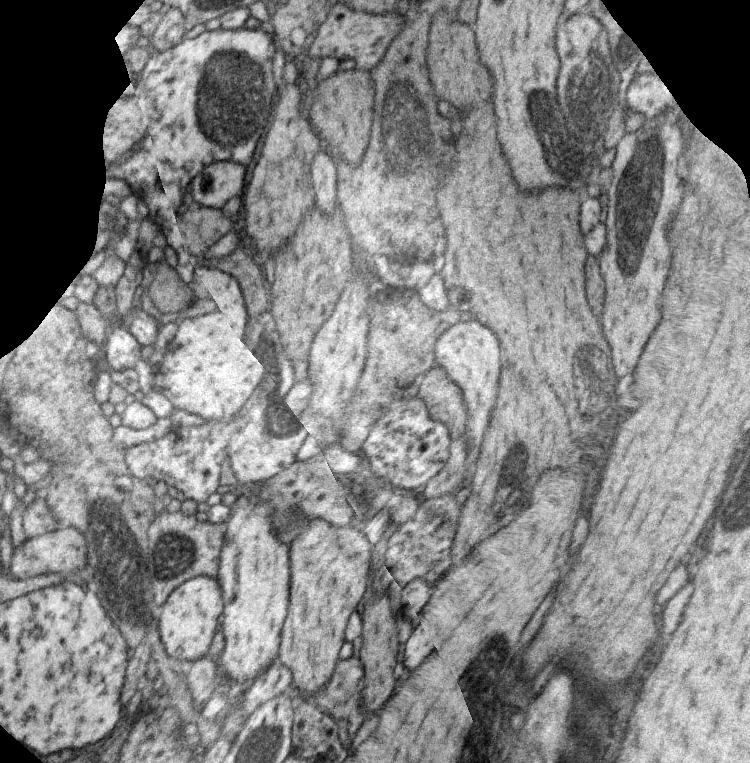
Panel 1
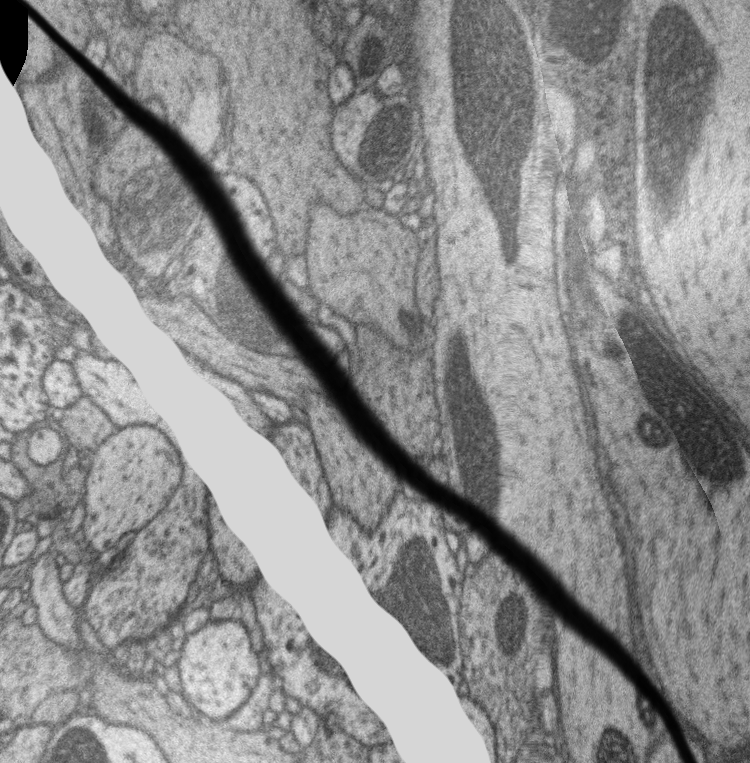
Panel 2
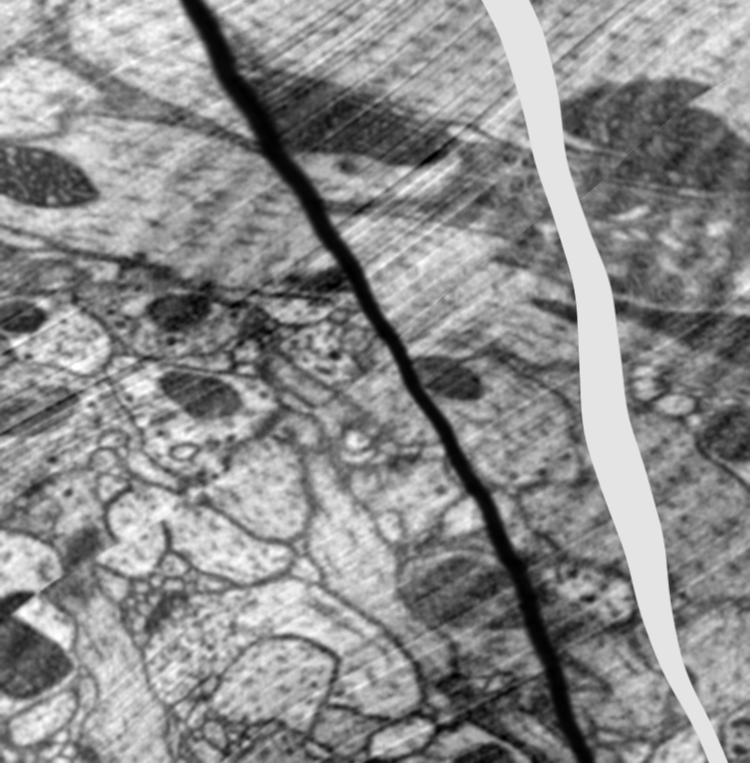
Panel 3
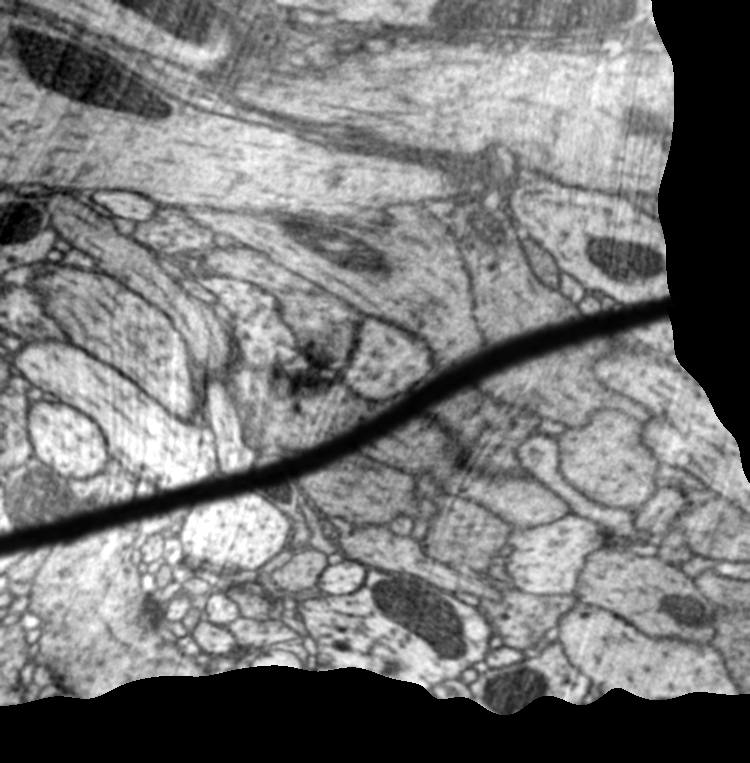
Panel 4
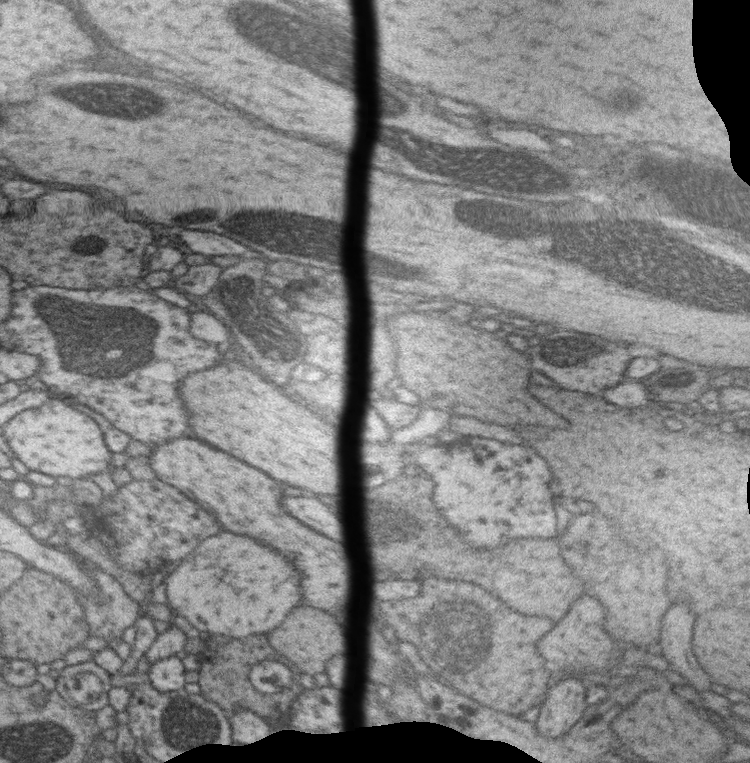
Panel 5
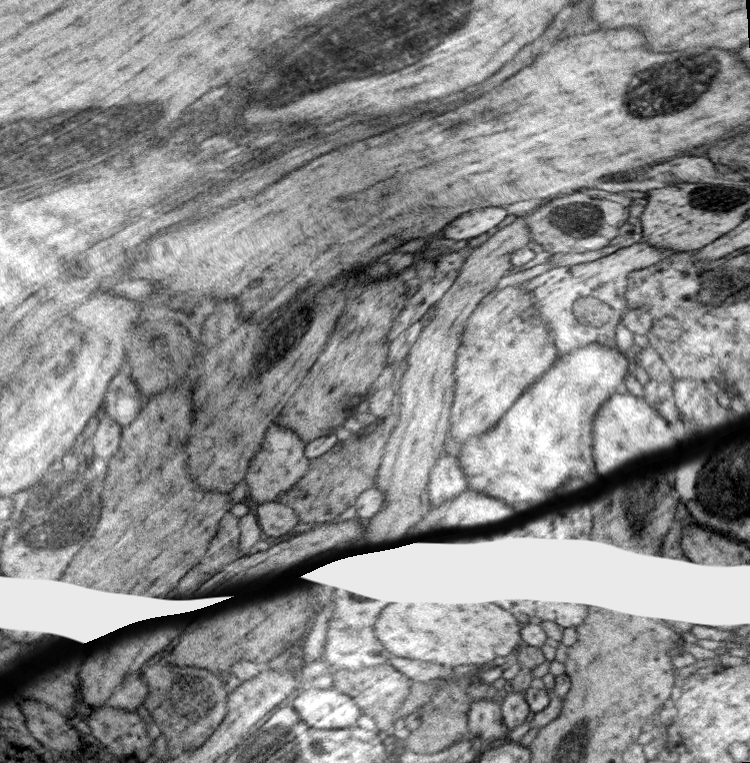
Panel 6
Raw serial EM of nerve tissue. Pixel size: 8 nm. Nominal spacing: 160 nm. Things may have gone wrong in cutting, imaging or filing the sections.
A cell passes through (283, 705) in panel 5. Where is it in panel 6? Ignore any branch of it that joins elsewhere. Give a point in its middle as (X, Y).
(447, 721)

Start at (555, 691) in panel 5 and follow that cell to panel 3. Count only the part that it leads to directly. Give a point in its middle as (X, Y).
(676, 760)

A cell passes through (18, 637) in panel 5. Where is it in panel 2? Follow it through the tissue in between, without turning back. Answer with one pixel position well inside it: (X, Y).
(24, 671)

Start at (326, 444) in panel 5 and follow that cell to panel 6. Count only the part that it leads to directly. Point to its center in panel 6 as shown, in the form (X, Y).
(506, 340)

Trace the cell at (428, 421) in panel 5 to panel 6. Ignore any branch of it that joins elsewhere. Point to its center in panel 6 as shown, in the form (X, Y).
(276, 520)

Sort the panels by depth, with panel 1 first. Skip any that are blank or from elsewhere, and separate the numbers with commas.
1, 4, 6, 3, 2, 5

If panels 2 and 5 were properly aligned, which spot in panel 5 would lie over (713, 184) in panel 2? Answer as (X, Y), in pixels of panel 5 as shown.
(531, 46)

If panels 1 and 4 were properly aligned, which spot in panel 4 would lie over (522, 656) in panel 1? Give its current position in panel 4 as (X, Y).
(161, 82)

